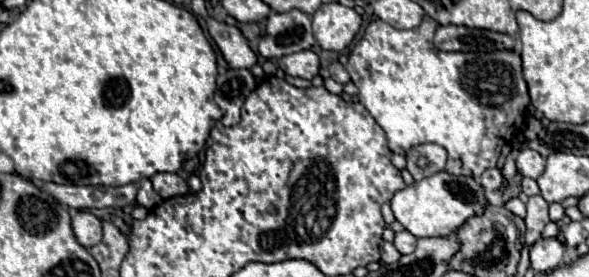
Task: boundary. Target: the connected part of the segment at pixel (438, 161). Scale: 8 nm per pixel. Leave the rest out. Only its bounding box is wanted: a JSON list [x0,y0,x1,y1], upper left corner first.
[412,144,446,180]

